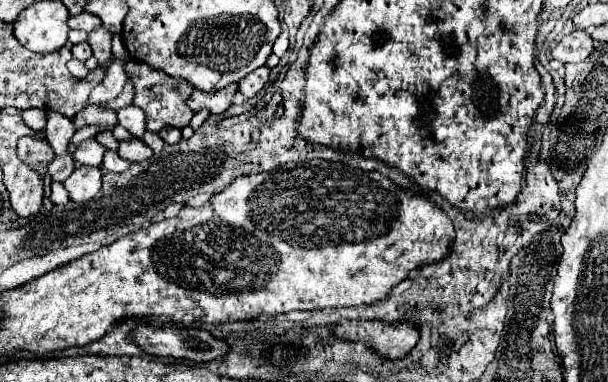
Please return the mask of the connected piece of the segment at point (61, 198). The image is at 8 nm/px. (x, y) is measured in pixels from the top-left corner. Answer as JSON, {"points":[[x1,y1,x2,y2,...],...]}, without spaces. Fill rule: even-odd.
{"points":[[54,183,52,185,52,197,50,199,52,199,54,205,66,205,68,203,68,193,62,187,62,183]]}

